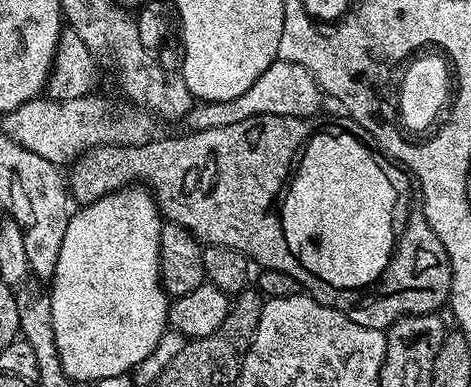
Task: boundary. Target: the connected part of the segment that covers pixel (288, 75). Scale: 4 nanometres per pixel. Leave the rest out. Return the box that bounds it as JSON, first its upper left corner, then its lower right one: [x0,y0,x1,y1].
[186,58,322,133]

